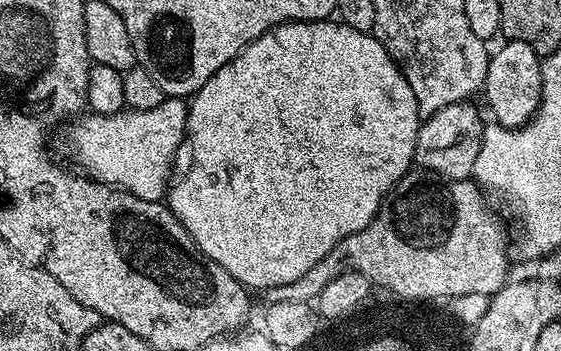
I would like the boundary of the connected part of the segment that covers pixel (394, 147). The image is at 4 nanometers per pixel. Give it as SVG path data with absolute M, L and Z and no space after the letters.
M341 21L281 23L279 27L274 27L272 30L264 32L259 39L249 43L235 59L228 61L228 65L224 65L215 75L208 77L206 84L200 90L194 92L192 98L189 100L186 112L186 135L182 138L182 143L178 146L178 152L174 155L174 166L168 184L168 206L170 212L184 225L184 229L188 229L191 243L206 256L209 262L218 263L228 273L232 273L232 277L236 281L240 281L243 287L247 289L253 289L253 287L265 289L275 287L276 285L288 285L292 281L296 281L296 277L304 277L304 273L308 273L308 269L312 269L312 265L316 265L316 261L324 261L324 257L328 257L328 253L332 253L332 249L340 241L344 241L352 233L364 229L374 220L376 213L380 209L382 200L386 198L386 194L411 170L410 162L412 164L415 162L418 149L419 126L418 102L412 93L412 85L408 85L408 81L401 69L398 68L398 64L394 62L393 57L384 49L382 42L374 38L373 34L352 29L348 24Z

